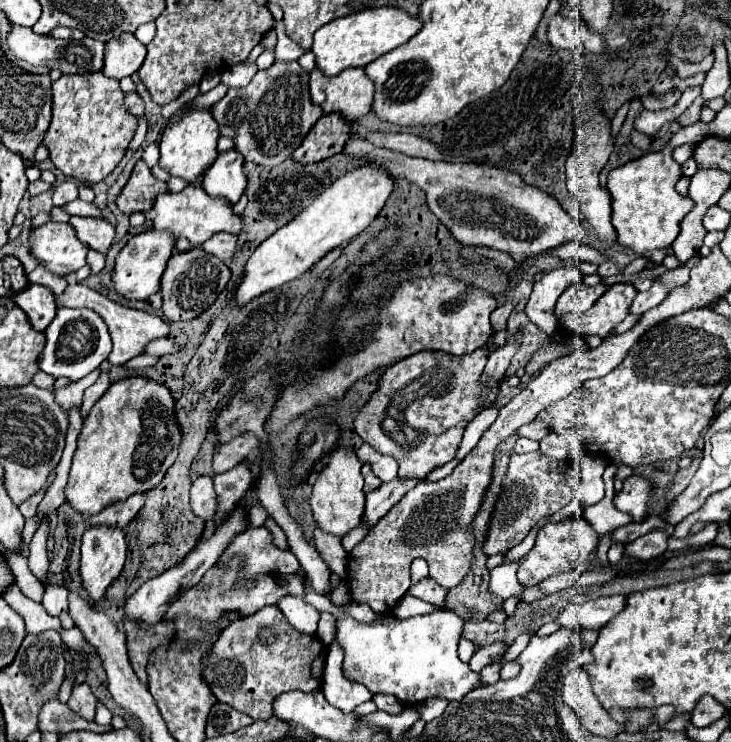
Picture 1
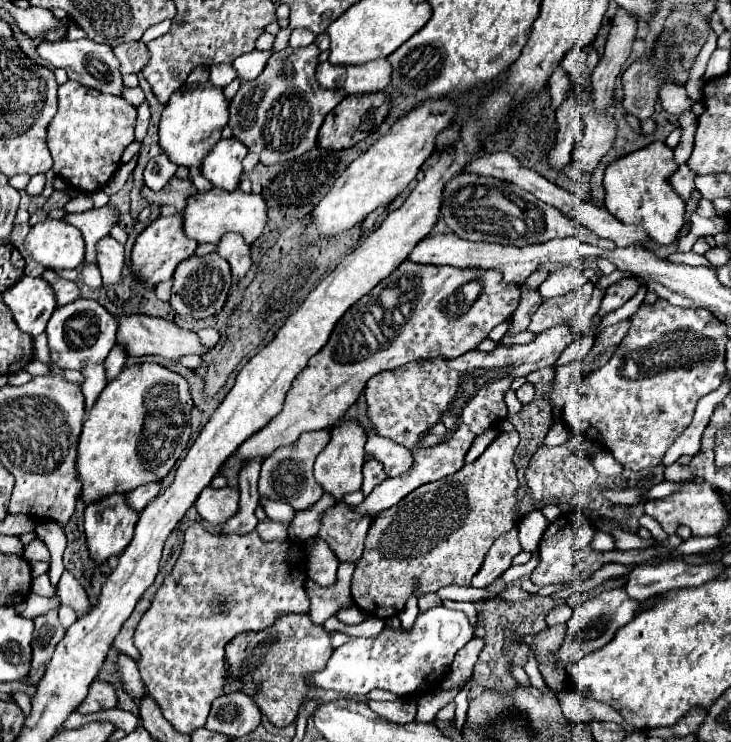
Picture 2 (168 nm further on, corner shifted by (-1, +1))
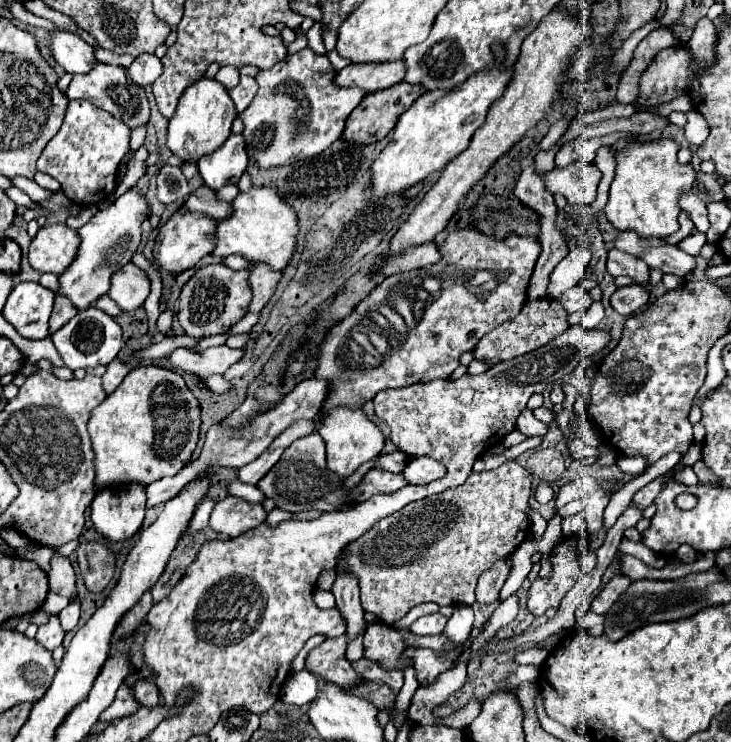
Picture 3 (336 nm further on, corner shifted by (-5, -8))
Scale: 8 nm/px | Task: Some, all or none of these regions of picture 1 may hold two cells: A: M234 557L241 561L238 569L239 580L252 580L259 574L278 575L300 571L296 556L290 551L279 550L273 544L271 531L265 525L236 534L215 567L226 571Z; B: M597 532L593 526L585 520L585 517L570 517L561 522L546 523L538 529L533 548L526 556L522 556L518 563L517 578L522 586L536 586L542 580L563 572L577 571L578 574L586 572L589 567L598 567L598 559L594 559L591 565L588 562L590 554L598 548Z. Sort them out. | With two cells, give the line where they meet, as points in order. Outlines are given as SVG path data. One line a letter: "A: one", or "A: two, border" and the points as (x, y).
A: one
B: one

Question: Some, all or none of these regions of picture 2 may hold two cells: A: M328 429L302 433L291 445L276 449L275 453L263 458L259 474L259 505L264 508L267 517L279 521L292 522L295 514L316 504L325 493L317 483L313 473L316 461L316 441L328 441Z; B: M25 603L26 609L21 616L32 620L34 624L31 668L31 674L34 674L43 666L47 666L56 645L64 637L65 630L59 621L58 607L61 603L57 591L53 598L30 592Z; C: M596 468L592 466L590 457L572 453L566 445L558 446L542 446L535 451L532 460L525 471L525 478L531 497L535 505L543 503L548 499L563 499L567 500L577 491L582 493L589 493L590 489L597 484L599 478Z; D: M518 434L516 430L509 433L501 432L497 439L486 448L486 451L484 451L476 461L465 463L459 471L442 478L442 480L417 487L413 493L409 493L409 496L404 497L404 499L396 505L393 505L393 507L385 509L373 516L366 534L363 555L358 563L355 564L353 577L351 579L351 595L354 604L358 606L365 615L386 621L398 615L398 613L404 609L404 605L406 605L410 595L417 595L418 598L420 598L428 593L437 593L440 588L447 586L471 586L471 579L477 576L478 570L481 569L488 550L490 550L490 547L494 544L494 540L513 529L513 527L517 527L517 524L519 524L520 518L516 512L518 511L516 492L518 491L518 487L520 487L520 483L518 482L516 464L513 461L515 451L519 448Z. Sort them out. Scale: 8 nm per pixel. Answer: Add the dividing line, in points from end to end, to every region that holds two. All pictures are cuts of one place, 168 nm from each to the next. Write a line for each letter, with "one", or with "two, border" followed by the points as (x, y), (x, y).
A: two, border (261, 496), (285, 502), (297, 511)
B: two, border (57, 607), (50, 607), (32, 620)
C: one
D: one

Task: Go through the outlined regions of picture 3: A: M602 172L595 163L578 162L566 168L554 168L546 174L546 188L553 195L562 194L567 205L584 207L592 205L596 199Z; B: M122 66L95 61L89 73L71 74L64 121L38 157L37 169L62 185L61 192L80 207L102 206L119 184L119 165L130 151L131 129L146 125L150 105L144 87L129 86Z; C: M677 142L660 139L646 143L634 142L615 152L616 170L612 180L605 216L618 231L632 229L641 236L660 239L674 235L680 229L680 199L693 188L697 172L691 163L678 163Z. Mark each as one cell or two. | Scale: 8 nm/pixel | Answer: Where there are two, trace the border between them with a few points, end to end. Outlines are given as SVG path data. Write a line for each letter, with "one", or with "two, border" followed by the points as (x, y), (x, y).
A: one
B: two, border (69, 100), (73, 98), (85, 99), (118, 117), (131, 128)
C: one

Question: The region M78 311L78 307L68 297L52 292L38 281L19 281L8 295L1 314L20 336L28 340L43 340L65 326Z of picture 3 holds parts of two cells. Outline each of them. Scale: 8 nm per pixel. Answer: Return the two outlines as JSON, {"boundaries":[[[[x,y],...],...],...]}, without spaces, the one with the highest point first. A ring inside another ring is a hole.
{"boundaries":[[[[19,281],[8,295],[2,316],[20,336],[28,340],[51,337],[50,316],[55,292],[38,281]]],[[[55,293],[55,302],[53,304],[53,312],[50,316],[50,334],[65,326],[76,314],[78,314],[78,307],[74,306],[73,302],[68,297]]]]}

